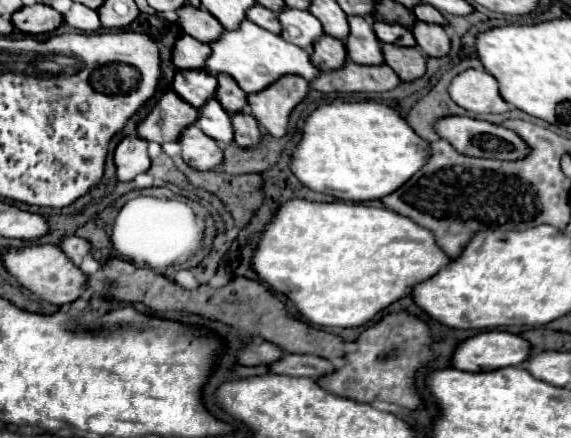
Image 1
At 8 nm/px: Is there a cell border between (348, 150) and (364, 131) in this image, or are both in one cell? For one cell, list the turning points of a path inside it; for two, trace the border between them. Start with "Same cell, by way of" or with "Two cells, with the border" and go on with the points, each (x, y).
Same cell, by way of (349, 150)

